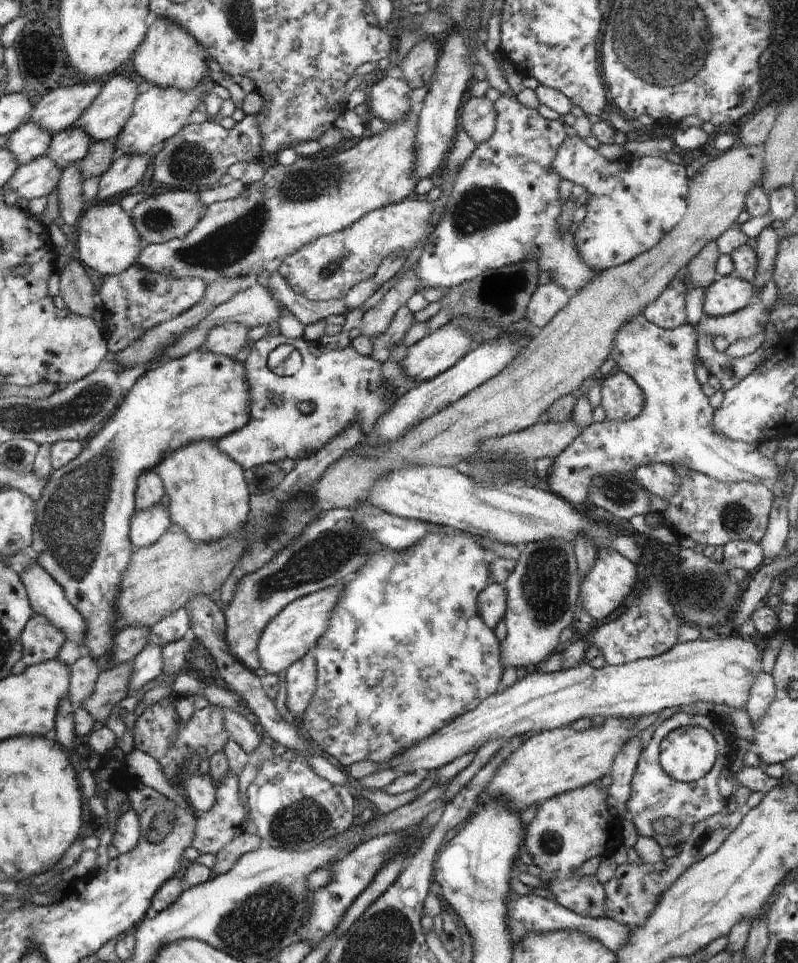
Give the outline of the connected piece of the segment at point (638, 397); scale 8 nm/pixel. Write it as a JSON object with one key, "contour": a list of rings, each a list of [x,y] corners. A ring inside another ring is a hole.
{"contour":[[[616,370],[599,381],[601,406],[610,421],[627,421],[637,417],[644,404],[640,387],[624,371]]]}

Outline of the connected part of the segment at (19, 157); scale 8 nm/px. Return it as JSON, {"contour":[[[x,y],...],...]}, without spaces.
{"contour":[[[28,121],[10,134],[10,152],[20,165],[25,165],[39,156],[46,155],[53,135],[35,122]]]}

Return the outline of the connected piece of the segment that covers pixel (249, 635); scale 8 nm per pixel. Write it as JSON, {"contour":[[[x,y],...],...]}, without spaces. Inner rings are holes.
{"contour":[[[349,509],[321,512],[284,550],[238,581],[234,598],[223,612],[225,639],[231,653],[248,669],[261,666],[257,653],[260,635],[282,609],[300,597],[351,578],[371,555],[385,548],[353,521],[354,515]]]}

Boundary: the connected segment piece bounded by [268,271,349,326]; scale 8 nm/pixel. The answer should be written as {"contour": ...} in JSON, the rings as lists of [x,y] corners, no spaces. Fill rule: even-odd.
{"contour":[[[278,271],[269,276],[269,287],[272,289],[276,300],[284,305],[304,326],[314,324],[320,320],[332,316],[332,314],[343,314],[349,312],[344,299],[332,299],[329,301],[311,301],[305,296],[296,294],[290,288],[286,278]]]}

